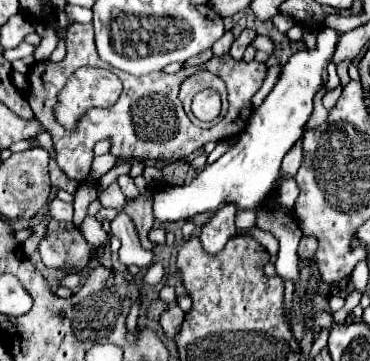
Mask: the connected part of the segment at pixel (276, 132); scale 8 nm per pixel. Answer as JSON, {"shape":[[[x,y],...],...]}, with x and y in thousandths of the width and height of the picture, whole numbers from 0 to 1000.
{"shape":[[[870,78],[859,89],[854,133],[811,139],[784,155],[762,183],[757,216],[719,277],[681,310],[670,349],[649,371],[643,399],[632,399],[600,438],[541,471],[541,482],[492,515],[443,515],[416,543],[416,609],[476,615],[508,609],[546,587],[578,587],[605,560],[638,560],[651,579],[695,582],[724,537],[735,532],[746,499],[757,493],[757,449],[768,427],[816,377],[816,355],[843,316],[843,271],[886,222],[886,177],[897,172],[897,144],[914,122],[919,89],[903,78]]]}

